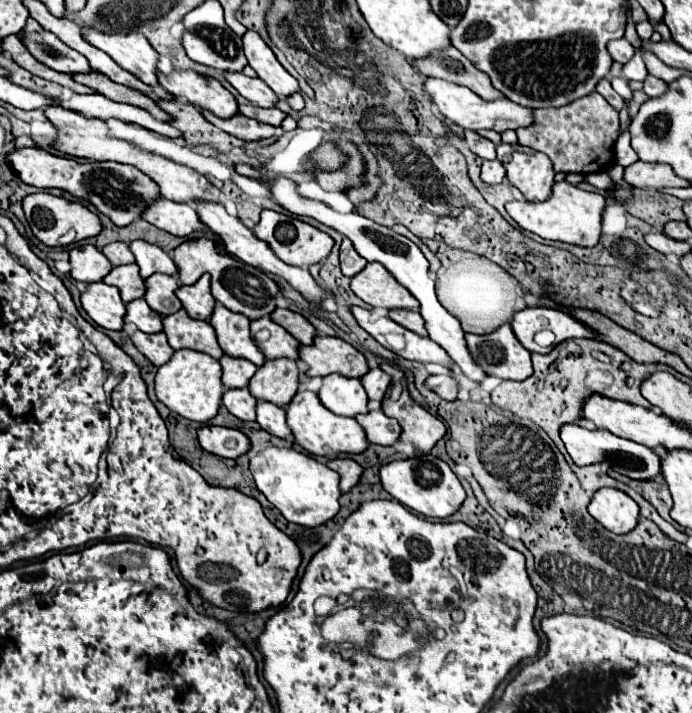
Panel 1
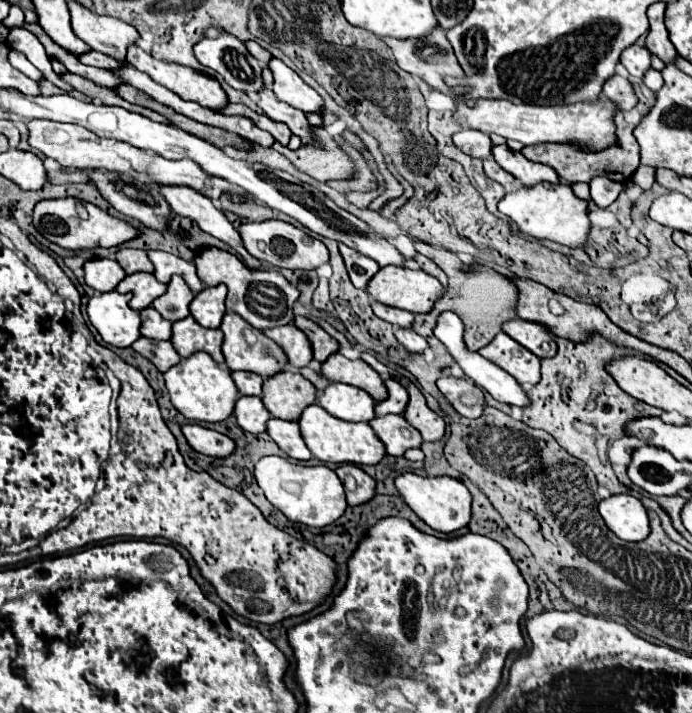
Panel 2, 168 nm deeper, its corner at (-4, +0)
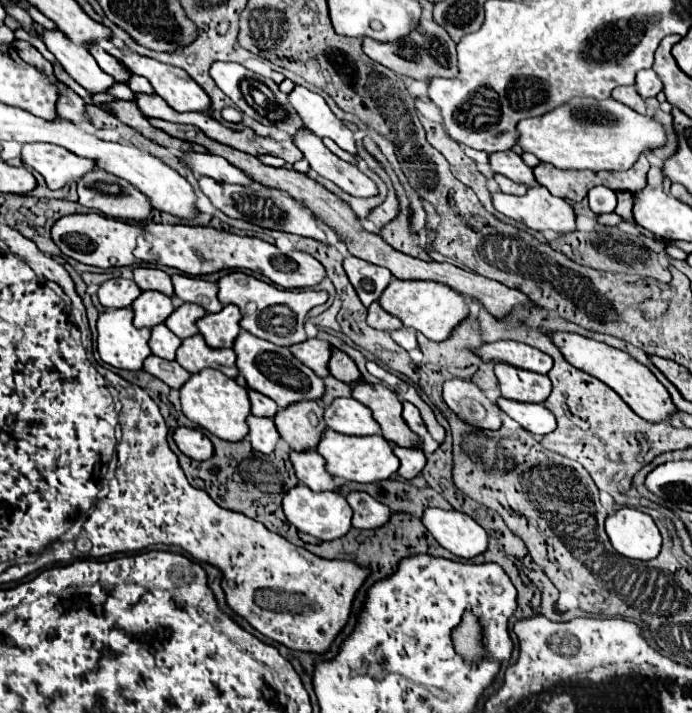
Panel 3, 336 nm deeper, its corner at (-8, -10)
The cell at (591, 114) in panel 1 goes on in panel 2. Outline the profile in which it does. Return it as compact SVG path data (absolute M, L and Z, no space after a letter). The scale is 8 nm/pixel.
M617 111L613 115L613 119L615 119L615 127L617 127L617 131L615 131L617 139L615 139L613 145L605 147L603 151L585 151L585 149L581 149L579 145L573 145L573 143L563 143L563 145L557 145L557 143L539 143L539 145L527 145L527 147L523 147L521 153L527 159L531 159L531 161L551 165L559 173L561 181L565 181L565 183L575 183L575 181L589 183L597 175L603 175L603 177L609 177L613 181L623 183L639 167L639 145L637 145L635 137L633 137L633 127L635 125L629 125L623 119L621 111Z

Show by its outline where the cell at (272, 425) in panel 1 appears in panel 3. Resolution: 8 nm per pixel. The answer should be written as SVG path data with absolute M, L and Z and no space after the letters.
M291 451L291 463L295 467L297 479L307 485L311 491L335 491L339 487L335 477L325 471L325 459L317 451L309 451L299 455L299 451Z

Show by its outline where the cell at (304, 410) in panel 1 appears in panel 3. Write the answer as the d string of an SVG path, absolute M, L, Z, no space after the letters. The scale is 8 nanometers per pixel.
M325 429L317 451L323 455L327 461L327 471L333 477L341 477L345 481L357 481L357 483L377 483L391 479L397 469L399 469L399 459L393 453L393 447L381 437L381 435L371 435L371 437L347 437L339 435L337 431Z

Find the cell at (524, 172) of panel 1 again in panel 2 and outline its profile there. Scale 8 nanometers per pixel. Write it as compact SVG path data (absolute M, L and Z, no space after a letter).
M495 145L493 157L505 171L509 171L515 179L519 179L523 187L531 187L539 181L559 183L559 175L553 167L547 167L543 163L533 163L527 157L523 157L523 153L513 151L507 145Z

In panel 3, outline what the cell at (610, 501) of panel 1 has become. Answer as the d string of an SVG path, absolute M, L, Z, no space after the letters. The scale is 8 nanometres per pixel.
M623 507L609 515L605 521L605 531L615 551L623 557L649 561L661 551L661 535L655 521L639 509Z

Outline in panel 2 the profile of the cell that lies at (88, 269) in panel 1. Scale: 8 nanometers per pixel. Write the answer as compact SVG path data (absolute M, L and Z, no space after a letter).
M89 259L85 261L83 271L85 271L85 283L101 293L113 291L115 285L125 277L125 271L113 259Z

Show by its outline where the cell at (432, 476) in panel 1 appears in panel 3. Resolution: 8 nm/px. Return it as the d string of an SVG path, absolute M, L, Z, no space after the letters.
M431 507L423 515L423 525L441 547L461 559L473 559L487 551L487 533L469 515Z

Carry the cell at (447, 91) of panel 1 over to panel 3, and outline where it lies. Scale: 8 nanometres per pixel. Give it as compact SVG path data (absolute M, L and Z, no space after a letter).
M575 97L567 103L563 103L561 107L541 115L541 117L531 117L531 119L523 119L519 123L519 145L523 147L523 151L533 153L539 161L543 163L551 163L559 169L589 169L589 171L625 171L631 169L633 163L643 155L649 153L653 149L661 149L665 147L665 129L659 121L647 117L647 115L639 115L637 111L633 111L631 107L617 103L615 99L605 99L605 101L597 101L597 99L587 99L587 97Z

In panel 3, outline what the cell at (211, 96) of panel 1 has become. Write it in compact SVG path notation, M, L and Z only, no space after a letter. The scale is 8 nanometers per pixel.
M109 47L109 53L111 53L119 63L123 63L131 73L145 77L145 79L153 85L155 93L157 93L159 97L163 97L163 99L167 101L167 105L173 107L175 111L181 111L181 113L183 113L183 111L199 111L199 113L205 113L205 111L209 109L209 97L207 97L207 93L187 75L187 71L183 71L183 69L179 69L179 67L173 67L173 65L163 65L163 63L159 63L159 61L155 61L155 59L143 57L143 55L135 53L135 51L129 51L129 49Z

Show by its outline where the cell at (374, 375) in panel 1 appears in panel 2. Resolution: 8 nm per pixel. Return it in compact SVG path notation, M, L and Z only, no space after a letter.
M387 379L385 387L387 387L387 399L375 403L375 413L377 415L403 413L405 405L407 405L407 391L405 391L405 387L401 383L397 383L395 379Z

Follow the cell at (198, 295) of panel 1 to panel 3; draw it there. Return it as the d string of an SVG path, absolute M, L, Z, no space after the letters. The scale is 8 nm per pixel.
M225 305L223 311L215 313L215 315L205 315L203 319L199 319L197 327L199 333L205 337L207 345L213 349L223 349L223 347L233 347L241 327L241 313L235 305Z

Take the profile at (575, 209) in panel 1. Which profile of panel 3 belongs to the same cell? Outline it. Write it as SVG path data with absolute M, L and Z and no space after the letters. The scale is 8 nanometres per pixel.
M529 187L523 197L493 193L493 207L505 217L535 231L575 231L575 213L565 199L553 197L545 187Z

